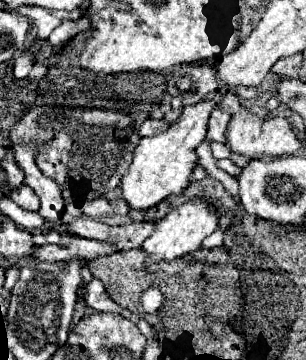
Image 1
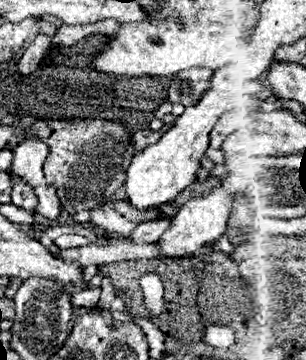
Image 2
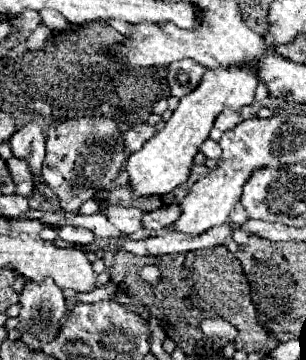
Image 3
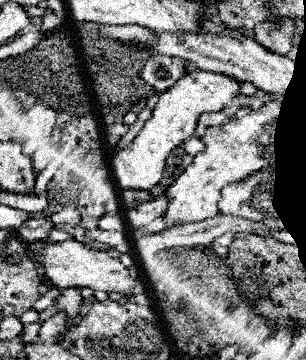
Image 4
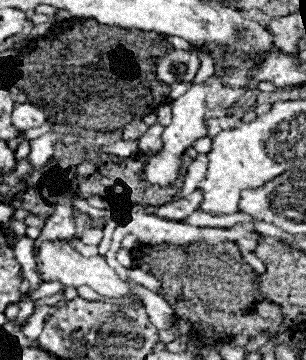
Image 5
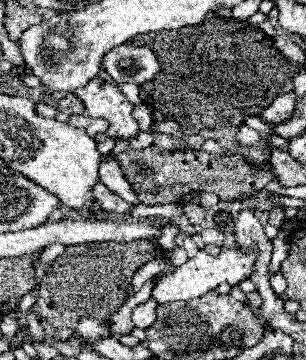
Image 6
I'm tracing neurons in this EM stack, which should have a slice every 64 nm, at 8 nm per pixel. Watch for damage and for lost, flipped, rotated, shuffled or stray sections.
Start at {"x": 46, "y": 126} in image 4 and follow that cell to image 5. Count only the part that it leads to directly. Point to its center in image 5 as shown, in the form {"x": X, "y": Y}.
{"x": 26, "y": 116}

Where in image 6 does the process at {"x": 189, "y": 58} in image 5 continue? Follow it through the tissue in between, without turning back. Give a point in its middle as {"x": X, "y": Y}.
{"x": 136, "y": 64}

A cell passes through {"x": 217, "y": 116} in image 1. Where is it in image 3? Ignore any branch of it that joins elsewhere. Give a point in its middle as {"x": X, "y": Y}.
{"x": 229, "y": 119}

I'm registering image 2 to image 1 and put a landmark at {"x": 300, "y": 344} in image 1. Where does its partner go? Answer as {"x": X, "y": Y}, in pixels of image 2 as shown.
{"x": 299, "y": 338}

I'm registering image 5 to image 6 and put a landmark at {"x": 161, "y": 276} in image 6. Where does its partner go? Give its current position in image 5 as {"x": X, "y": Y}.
{"x": 144, "y": 276}

